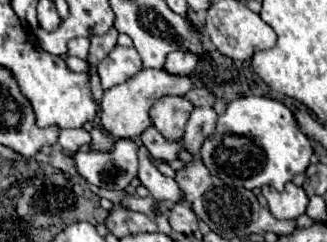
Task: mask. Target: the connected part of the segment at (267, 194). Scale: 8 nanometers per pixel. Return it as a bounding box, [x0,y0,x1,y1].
[262,182,308,220]

